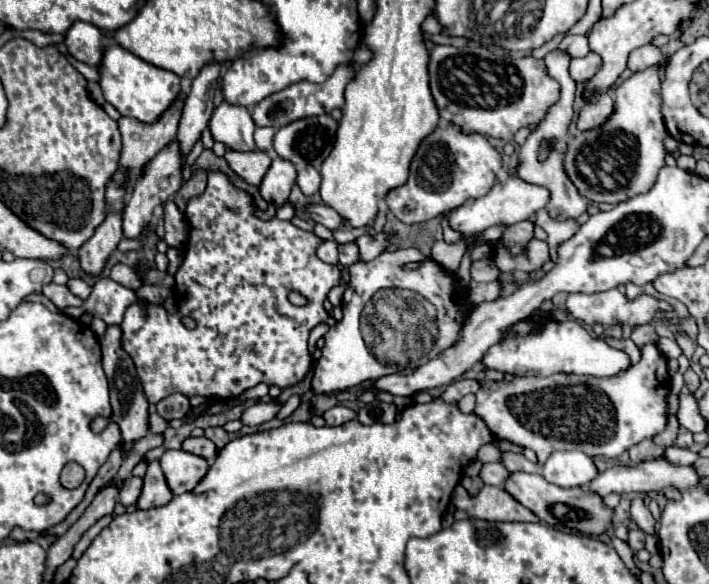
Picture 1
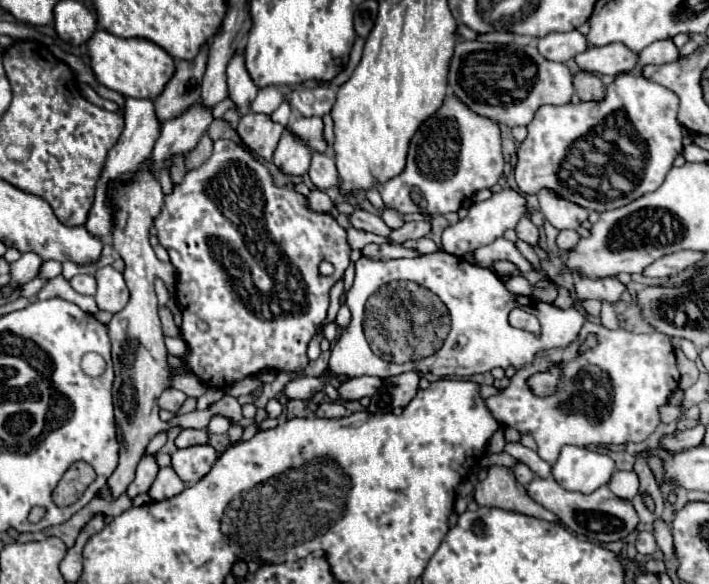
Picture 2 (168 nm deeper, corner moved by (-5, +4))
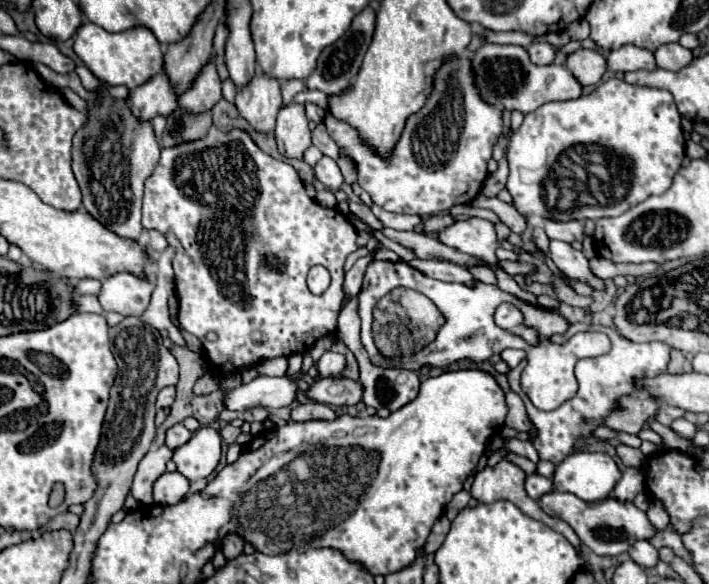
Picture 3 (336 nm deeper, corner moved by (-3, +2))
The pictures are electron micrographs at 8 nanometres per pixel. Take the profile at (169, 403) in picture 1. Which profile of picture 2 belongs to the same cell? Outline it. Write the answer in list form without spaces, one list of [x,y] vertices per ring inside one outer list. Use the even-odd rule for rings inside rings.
[[[169,388],[169,390],[165,390],[165,392],[159,396],[159,408],[177,414],[179,408],[181,408],[181,404],[185,402],[185,398],[187,398],[187,396],[185,396],[181,390]]]

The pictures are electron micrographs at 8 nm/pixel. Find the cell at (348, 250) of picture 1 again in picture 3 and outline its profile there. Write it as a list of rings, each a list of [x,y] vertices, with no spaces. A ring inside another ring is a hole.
[[[415,258],[415,260],[409,260],[409,264],[417,270],[421,270],[423,274],[431,276],[431,278],[437,278],[437,280],[445,280],[445,282],[463,282],[463,284],[473,284],[475,278],[463,268],[463,266],[457,266],[457,264],[451,264],[451,262],[443,262],[443,260],[423,260],[423,258]]]

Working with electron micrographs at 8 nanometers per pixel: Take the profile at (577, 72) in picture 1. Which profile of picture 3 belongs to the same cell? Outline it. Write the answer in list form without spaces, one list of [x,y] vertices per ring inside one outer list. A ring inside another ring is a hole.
[[[625,44],[617,50],[611,50],[609,56],[605,58],[607,60],[607,70],[611,72],[633,72],[633,70],[655,70],[657,64],[655,64],[655,58],[649,50],[643,50],[643,48],[637,48],[633,44]]]

